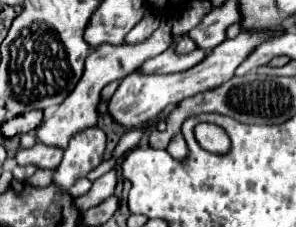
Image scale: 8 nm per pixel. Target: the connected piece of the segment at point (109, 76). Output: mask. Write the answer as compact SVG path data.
M164 17L160 27L144 41L136 43L136 45L128 45L128 43L122 43L122 45L100 45L96 47L90 57L86 59L86 69L84 69L84 75L82 79L78 81L76 89L64 99L64 103L58 107L58 111L54 113L52 119L46 119L44 125L40 125L40 129L36 129L36 137L40 143L48 145L48 147L58 147L58 149L66 149L68 147L68 141L80 133L80 131L86 131L90 127L96 127L98 125L98 103L100 103L100 91L112 83L112 81L118 81L118 79L124 79L126 75L134 73L146 59L152 59L160 53L164 53L168 49L168 45L172 43L170 39L170 27L172 27L172 17Z

